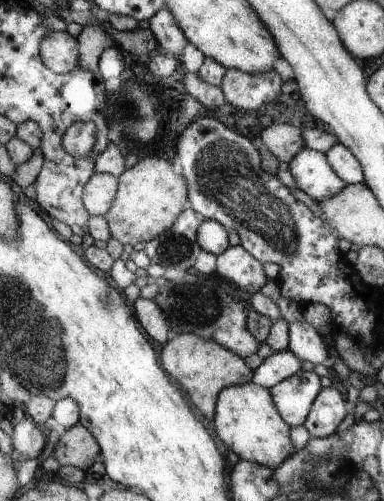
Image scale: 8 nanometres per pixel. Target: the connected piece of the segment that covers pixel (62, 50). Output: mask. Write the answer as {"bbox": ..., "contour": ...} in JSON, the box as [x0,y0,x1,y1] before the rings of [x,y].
{"bbox":[40,30,80,74],"contour":[[[50,30],[41,40],[40,55],[52,72],[68,74],[80,69],[77,41],[68,33]]]}

